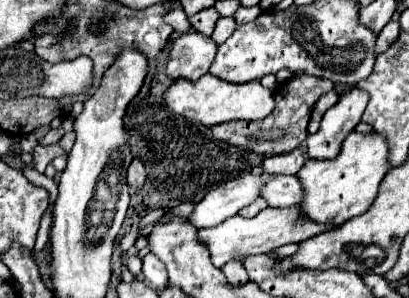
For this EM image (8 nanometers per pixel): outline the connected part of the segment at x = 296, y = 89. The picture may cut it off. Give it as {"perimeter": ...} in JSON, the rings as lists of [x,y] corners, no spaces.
{"perimeter":[[[305,74],[295,76],[275,88],[275,110],[267,118],[255,120],[255,122],[233,120],[227,124],[217,124],[211,128],[211,132],[221,142],[227,142],[231,146],[237,146],[237,148],[243,148],[243,150],[249,150],[255,154],[263,154],[263,156],[287,154],[287,152],[295,150],[307,138],[307,124],[311,118],[311,110],[313,110],[315,102],[331,90],[335,90],[335,84],[327,82],[323,78],[305,76]]]}

